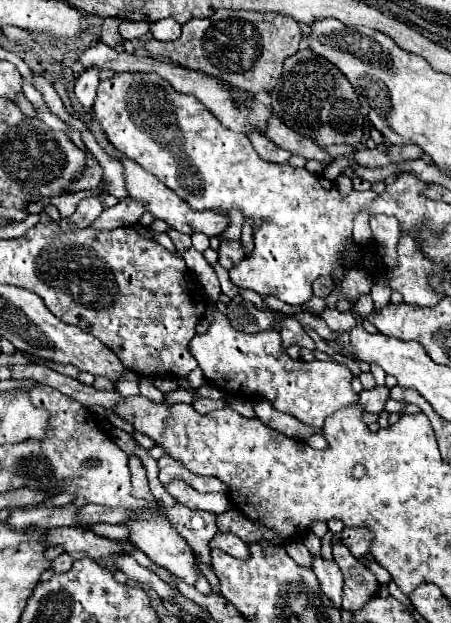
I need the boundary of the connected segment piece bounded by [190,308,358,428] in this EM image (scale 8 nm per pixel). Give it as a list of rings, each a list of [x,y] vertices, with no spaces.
[[[212,308],[206,310],[206,322],[210,324],[208,332],[192,338],[190,352],[198,360],[208,384],[214,384],[234,396],[264,398],[278,412],[290,414],[314,428],[322,428],[330,414],[358,400],[358,394],[350,386],[352,372],[346,366],[320,360],[292,360],[276,330],[262,330],[254,334],[238,332],[230,326],[222,312]]]

